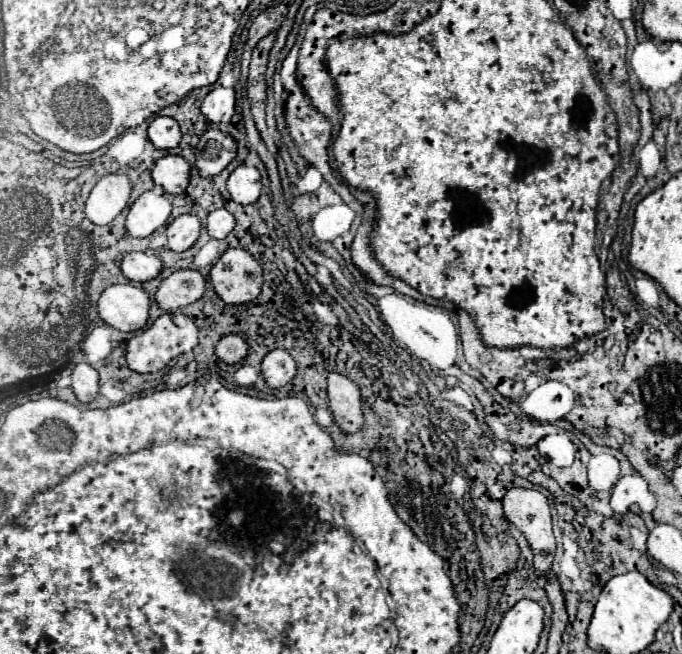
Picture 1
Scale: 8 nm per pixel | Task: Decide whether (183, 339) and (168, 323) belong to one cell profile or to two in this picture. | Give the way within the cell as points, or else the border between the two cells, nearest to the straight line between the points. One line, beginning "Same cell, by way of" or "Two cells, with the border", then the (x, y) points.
Same cell, by way of (175, 332)

